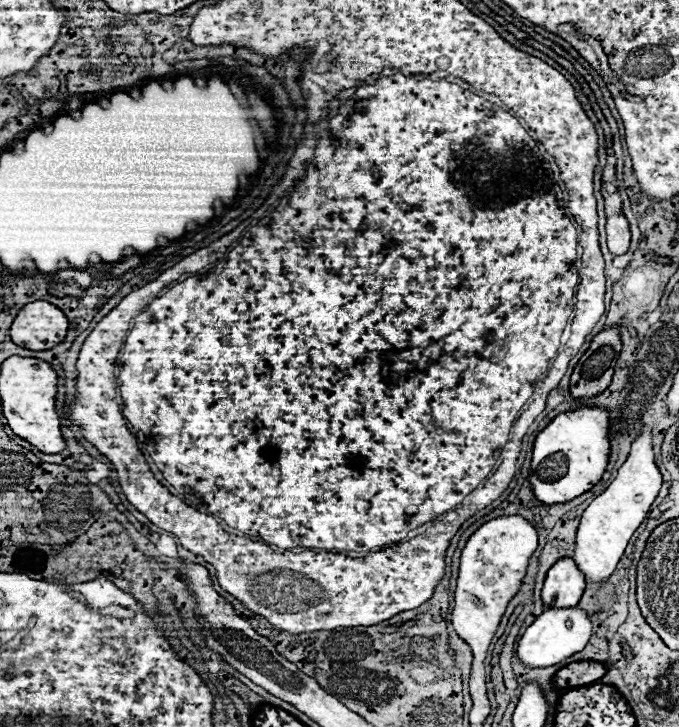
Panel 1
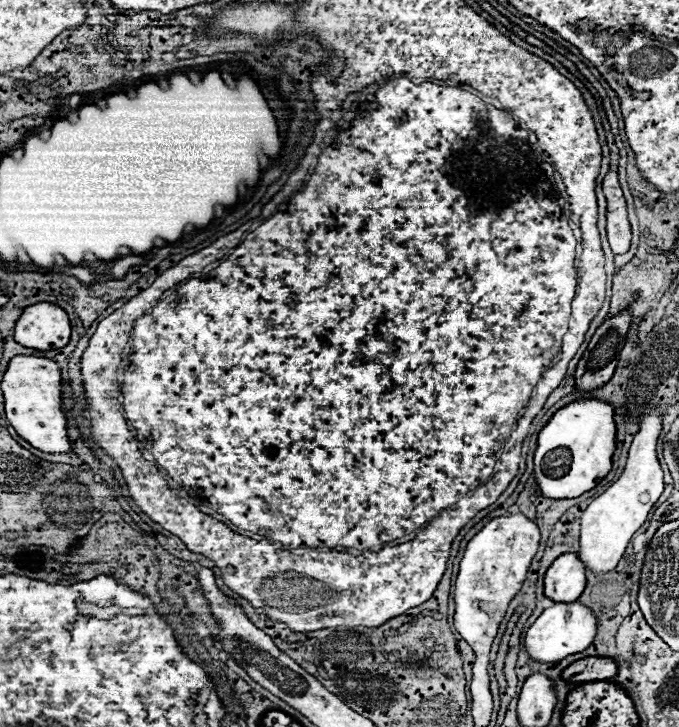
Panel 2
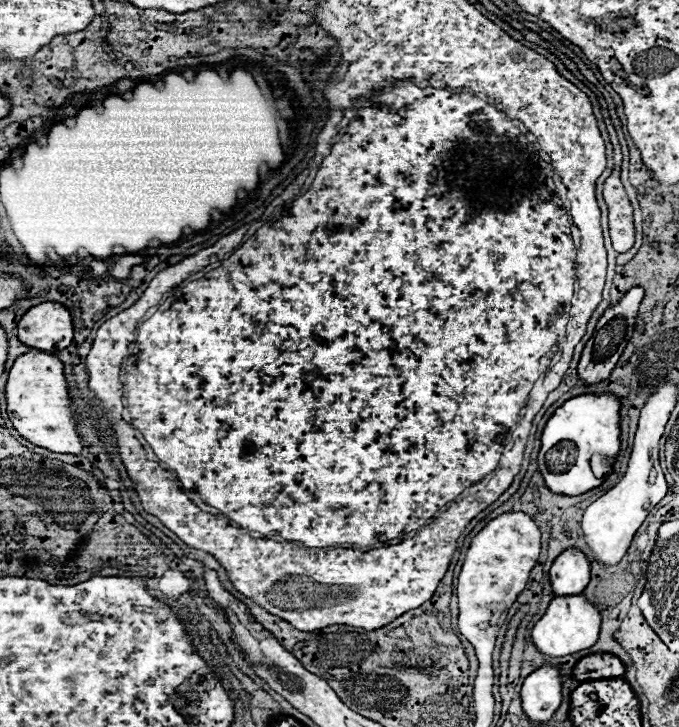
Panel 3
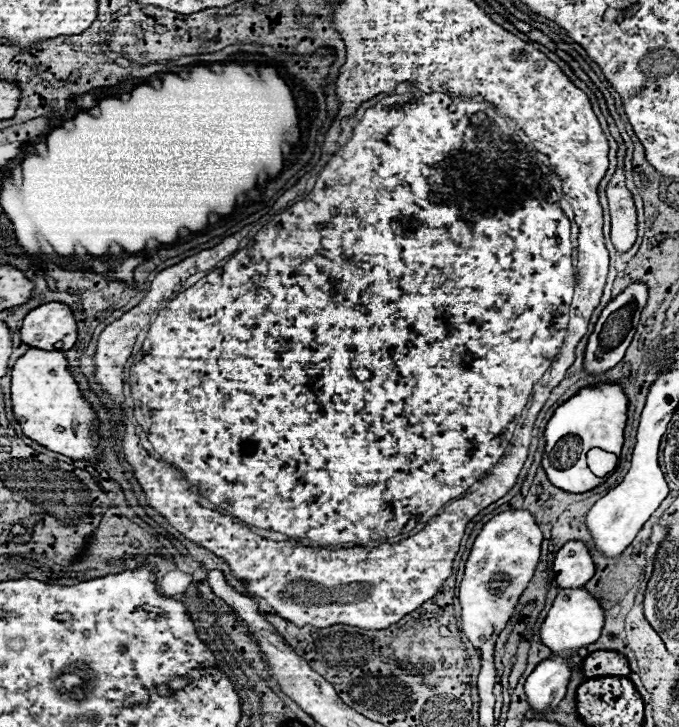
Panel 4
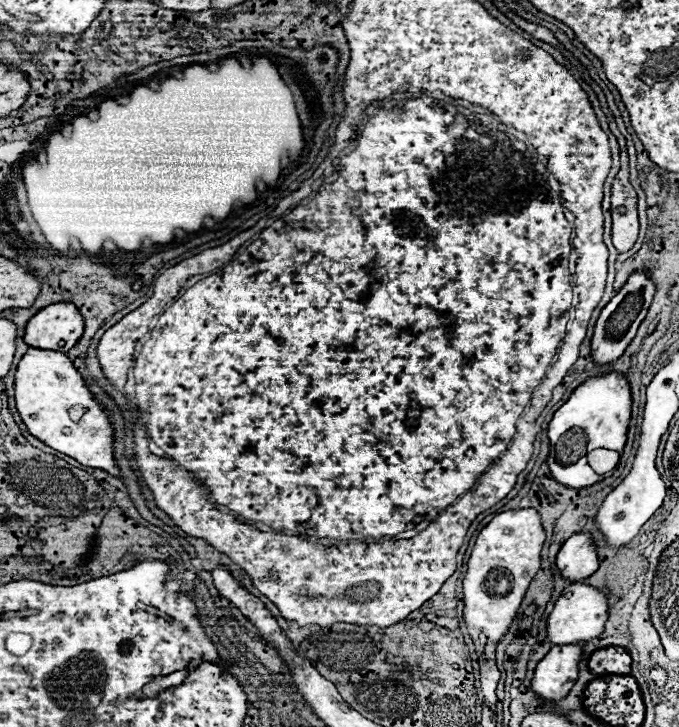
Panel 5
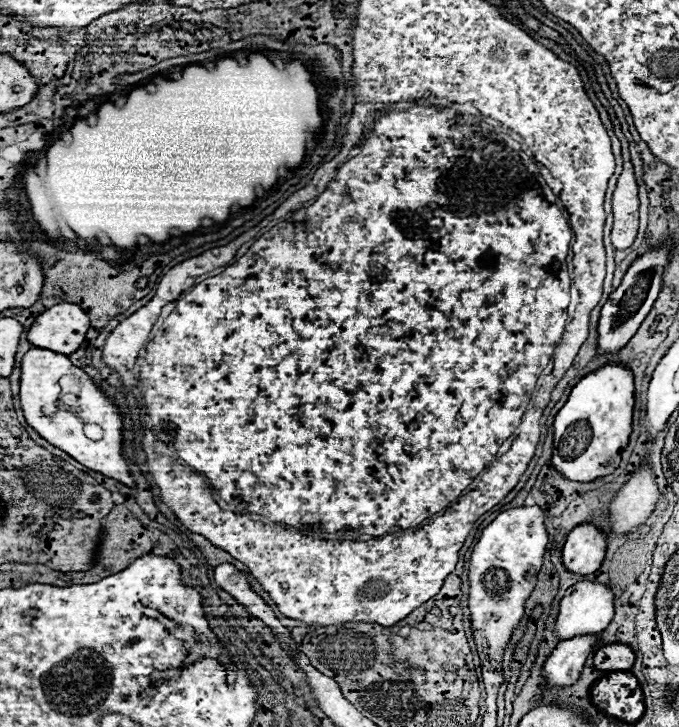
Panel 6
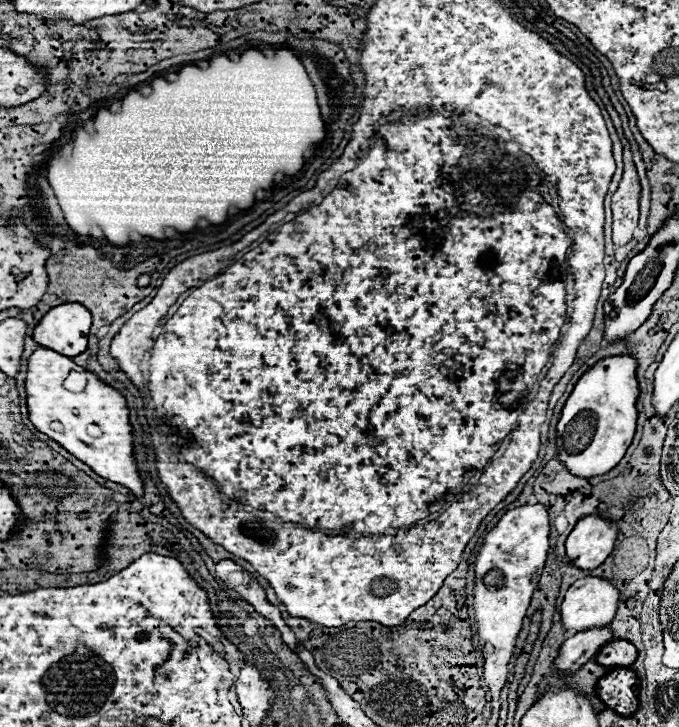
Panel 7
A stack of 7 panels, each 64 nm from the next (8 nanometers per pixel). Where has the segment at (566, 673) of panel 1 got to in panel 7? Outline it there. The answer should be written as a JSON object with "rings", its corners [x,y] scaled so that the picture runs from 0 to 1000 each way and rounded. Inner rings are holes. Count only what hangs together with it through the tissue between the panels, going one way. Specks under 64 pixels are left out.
{"rings":[[[895,883],[884,891],[878,911],[892,919],[925,919],[937,911],[940,894],[928,883]]]}

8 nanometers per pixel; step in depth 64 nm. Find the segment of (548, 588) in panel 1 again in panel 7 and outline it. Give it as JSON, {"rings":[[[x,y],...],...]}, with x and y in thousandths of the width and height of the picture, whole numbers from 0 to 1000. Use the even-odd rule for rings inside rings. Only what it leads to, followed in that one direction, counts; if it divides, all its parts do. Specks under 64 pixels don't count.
{"rings":[[[860,710],[834,743],[834,768],[854,784],[881,781],[901,759],[910,724],[884,710]]]}

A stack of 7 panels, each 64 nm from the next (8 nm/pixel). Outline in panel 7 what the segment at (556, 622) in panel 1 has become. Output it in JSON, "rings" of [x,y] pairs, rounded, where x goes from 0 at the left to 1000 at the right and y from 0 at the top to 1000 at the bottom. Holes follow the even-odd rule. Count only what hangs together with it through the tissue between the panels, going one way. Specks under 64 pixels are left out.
{"rings":[[[866,792],[848,798],[828,828],[828,861],[834,875],[895,861],[907,847],[910,823],[910,812],[890,795]]]}

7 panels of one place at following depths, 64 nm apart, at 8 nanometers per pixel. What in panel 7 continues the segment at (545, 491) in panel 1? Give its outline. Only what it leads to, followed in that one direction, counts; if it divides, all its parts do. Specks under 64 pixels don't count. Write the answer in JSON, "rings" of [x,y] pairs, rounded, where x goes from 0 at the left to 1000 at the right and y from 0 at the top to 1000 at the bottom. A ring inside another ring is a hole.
{"rings":[[[901,490],[884,495],[857,514],[819,586],[819,630],[837,644],[839,652],[854,657],[884,655],[898,649],[916,633],[937,591],[940,542],[937,495],[931,490]]]}

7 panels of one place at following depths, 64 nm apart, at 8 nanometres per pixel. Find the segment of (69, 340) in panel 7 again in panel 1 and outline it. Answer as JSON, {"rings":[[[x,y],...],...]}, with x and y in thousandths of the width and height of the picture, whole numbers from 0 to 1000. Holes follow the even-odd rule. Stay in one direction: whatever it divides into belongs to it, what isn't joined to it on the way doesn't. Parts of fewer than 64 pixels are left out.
{"rings":[[[53,413],[32,421],[15,451],[21,473],[59,484],[74,481],[97,465],[100,440],[82,421]]]}

